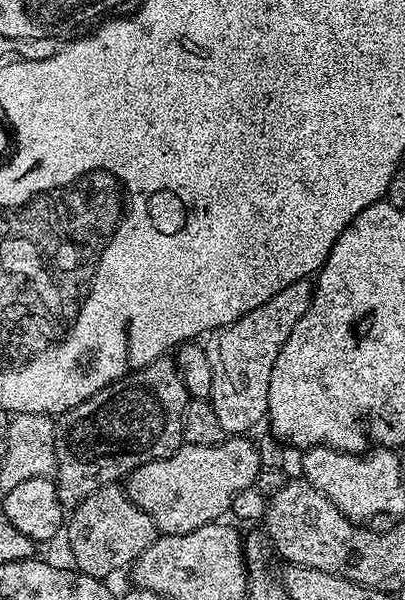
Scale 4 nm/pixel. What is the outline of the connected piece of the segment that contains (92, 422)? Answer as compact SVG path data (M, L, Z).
M161 357L150 365L129 370L122 378L94 393L94 397L82 401L82 405L74 405L74 409L59 416L55 420L58 465L54 482L64 508L77 507L83 499L90 497L90 493L111 483L119 484L127 480L128 474L138 469L138 465L173 455L184 443L182 413L189 398L175 362L171 358Z

